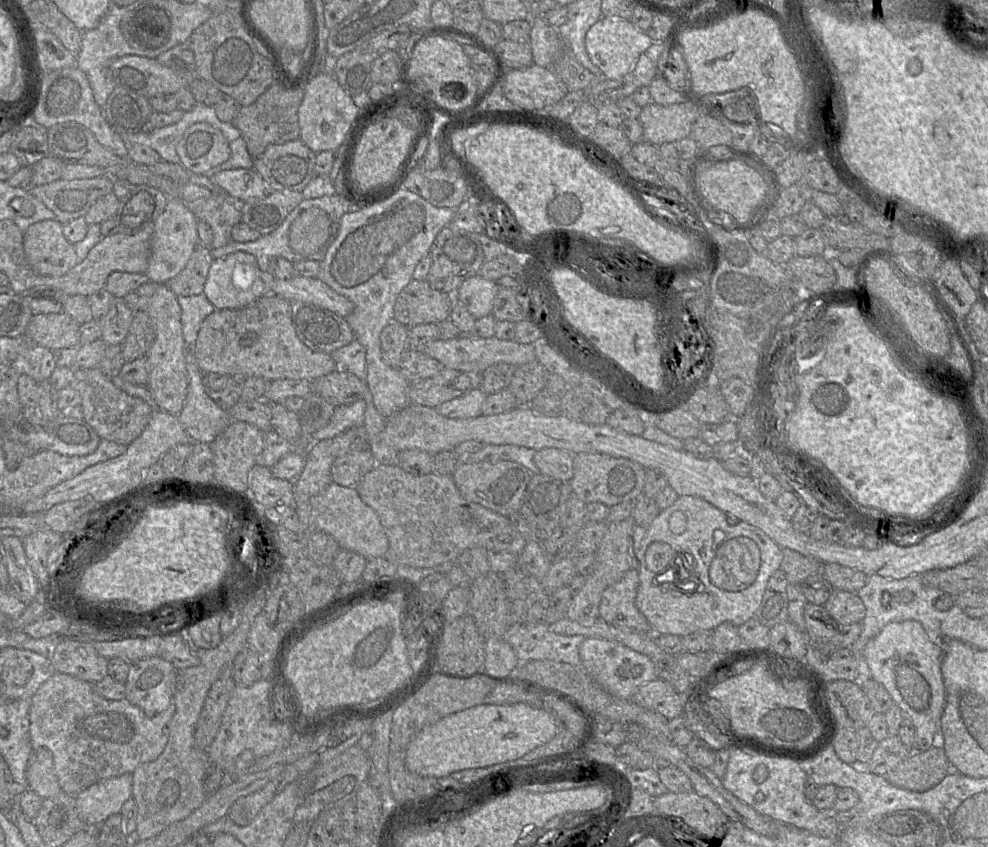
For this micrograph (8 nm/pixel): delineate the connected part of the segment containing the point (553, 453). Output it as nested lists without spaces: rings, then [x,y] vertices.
[[[545,448],[536,451],[534,463],[540,473],[570,481],[573,477],[574,455],[558,448]]]

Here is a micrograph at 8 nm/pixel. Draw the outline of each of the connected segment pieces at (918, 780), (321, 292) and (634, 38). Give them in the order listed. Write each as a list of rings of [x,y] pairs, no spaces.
[[[940,742],[926,751],[913,751],[885,776],[894,786],[915,792],[927,791],[951,771]]]
[[[296,275],[291,279],[274,279],[271,292],[287,301],[315,304],[341,317],[348,316],[354,304],[318,278]]]
[[[602,16],[585,35],[587,53],[607,79],[619,79],[630,72],[639,56],[652,43],[646,32],[637,29],[630,20],[620,17]]]

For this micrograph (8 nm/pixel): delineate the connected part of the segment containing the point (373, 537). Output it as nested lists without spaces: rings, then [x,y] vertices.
[[[330,483],[325,491],[314,499],[314,528],[331,535],[346,549],[365,559],[385,557],[389,542],[376,512],[360,498],[356,487],[343,487]]]

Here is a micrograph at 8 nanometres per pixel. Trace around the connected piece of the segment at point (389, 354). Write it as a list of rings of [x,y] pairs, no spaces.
[[[393,319],[380,333],[383,360],[395,368],[397,368],[403,353],[410,348],[408,329],[408,327]]]

